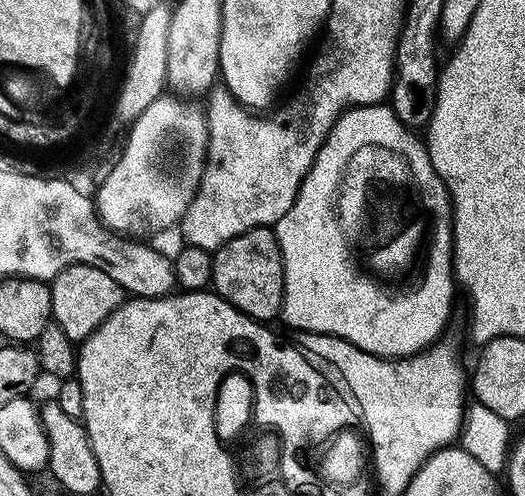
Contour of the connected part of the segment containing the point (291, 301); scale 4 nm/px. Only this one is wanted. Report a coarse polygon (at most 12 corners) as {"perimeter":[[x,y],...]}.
{"perimeter":[[387,104],[350,106],[275,223],[280,317],[402,353],[401,288],[357,272],[365,193],[445,189]]}

